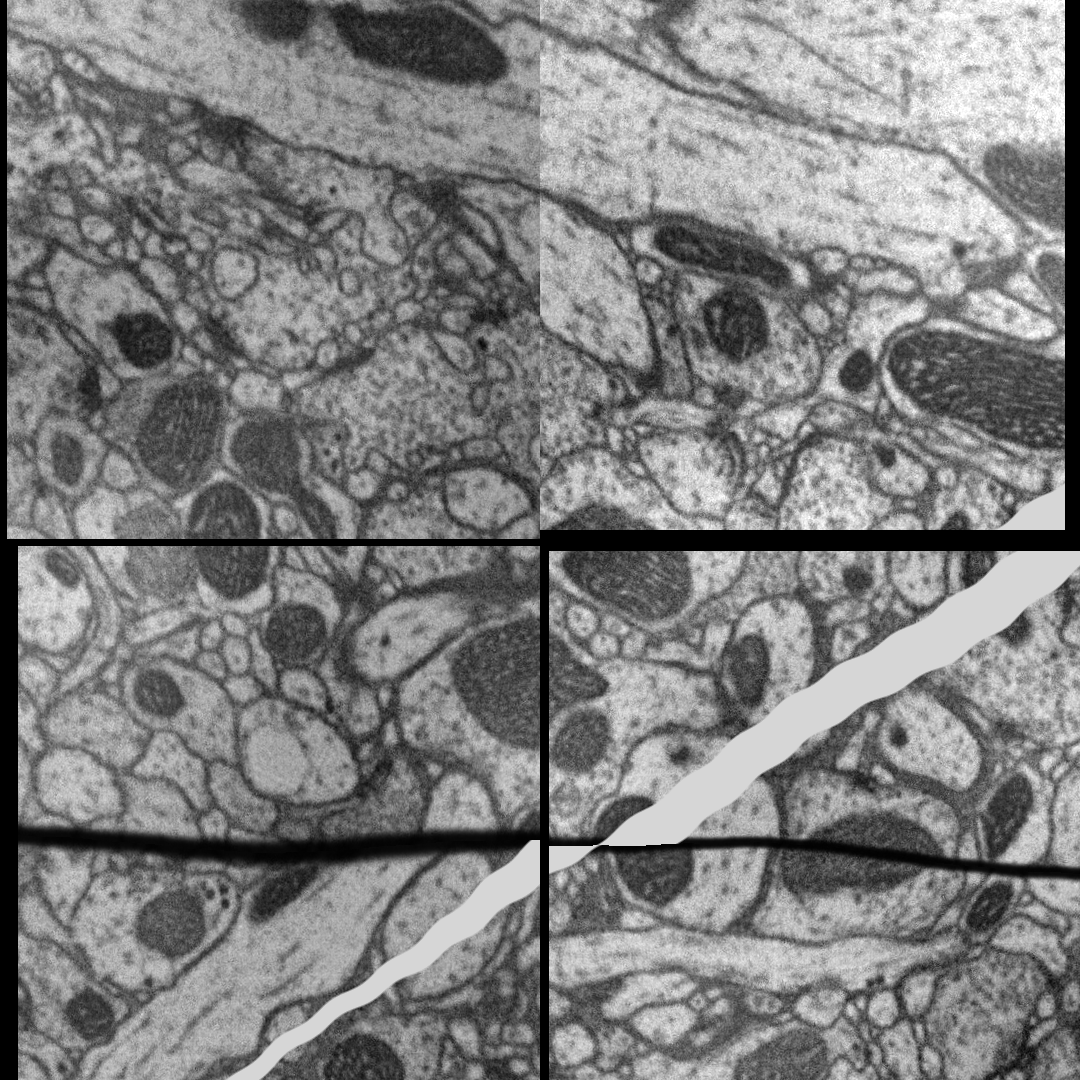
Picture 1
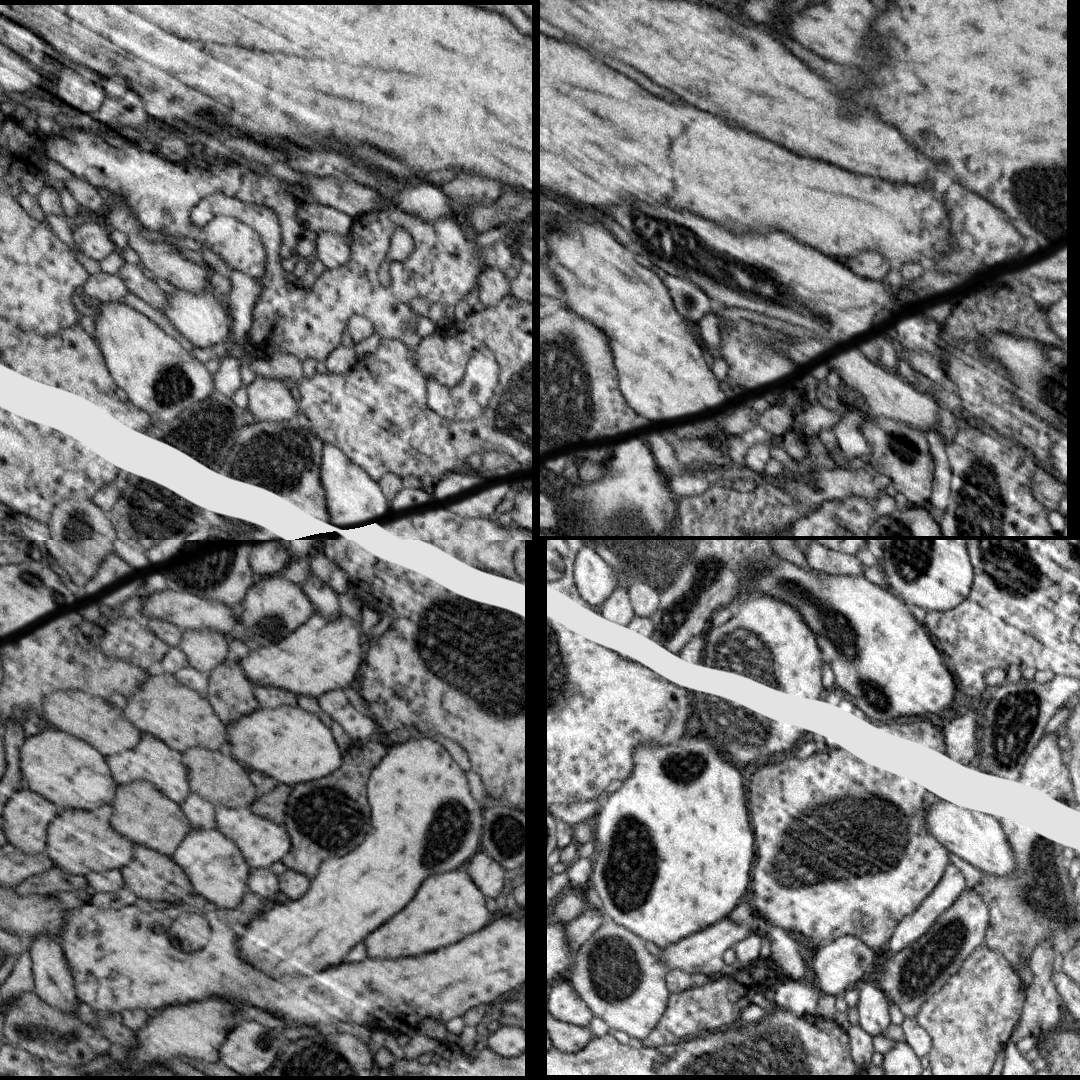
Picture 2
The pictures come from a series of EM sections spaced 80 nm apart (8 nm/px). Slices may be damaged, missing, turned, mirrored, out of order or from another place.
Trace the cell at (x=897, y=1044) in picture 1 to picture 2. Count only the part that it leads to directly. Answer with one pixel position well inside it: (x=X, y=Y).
(x=901, y=1068)

